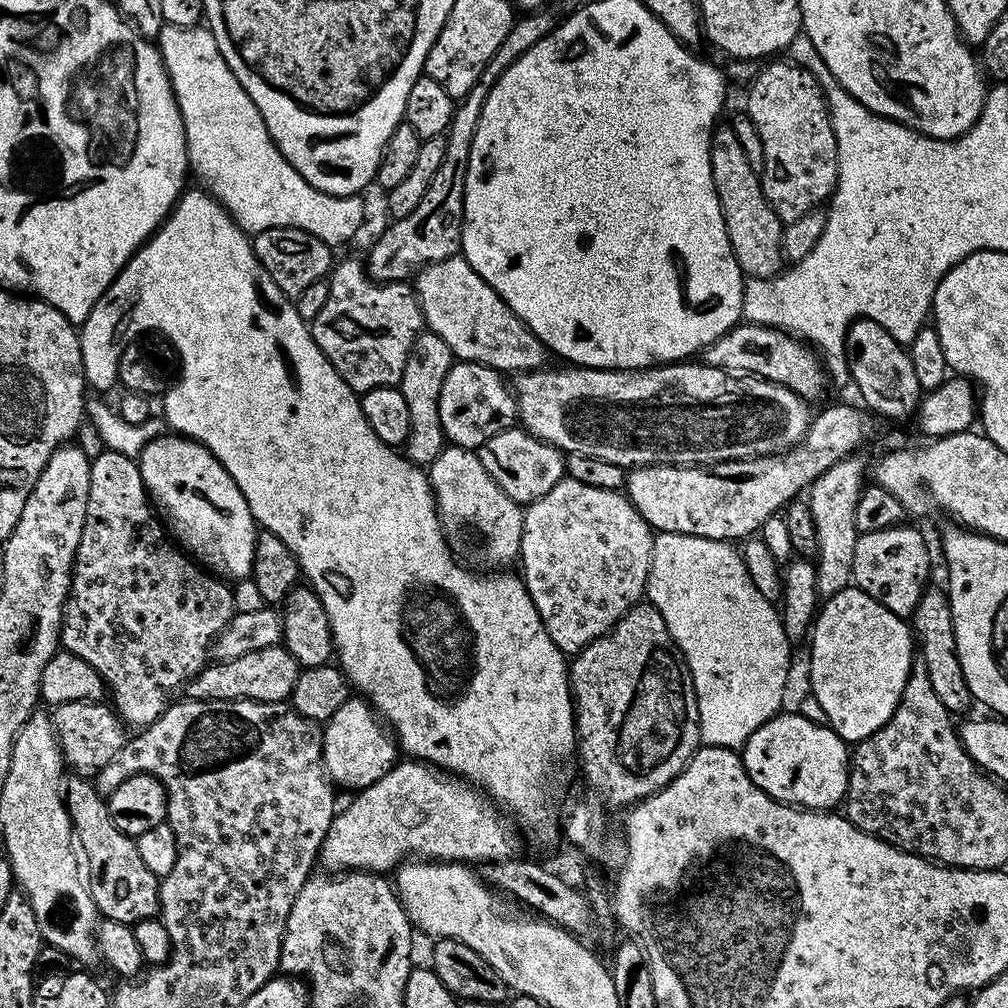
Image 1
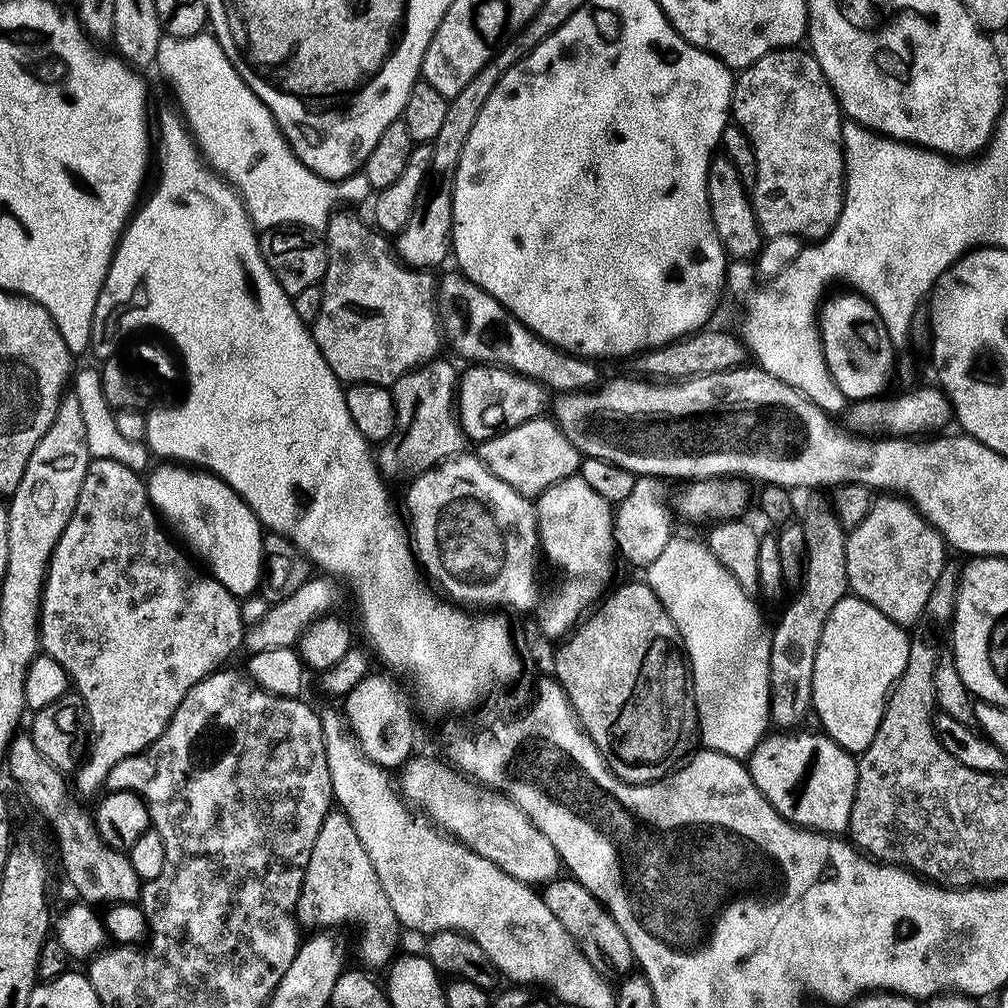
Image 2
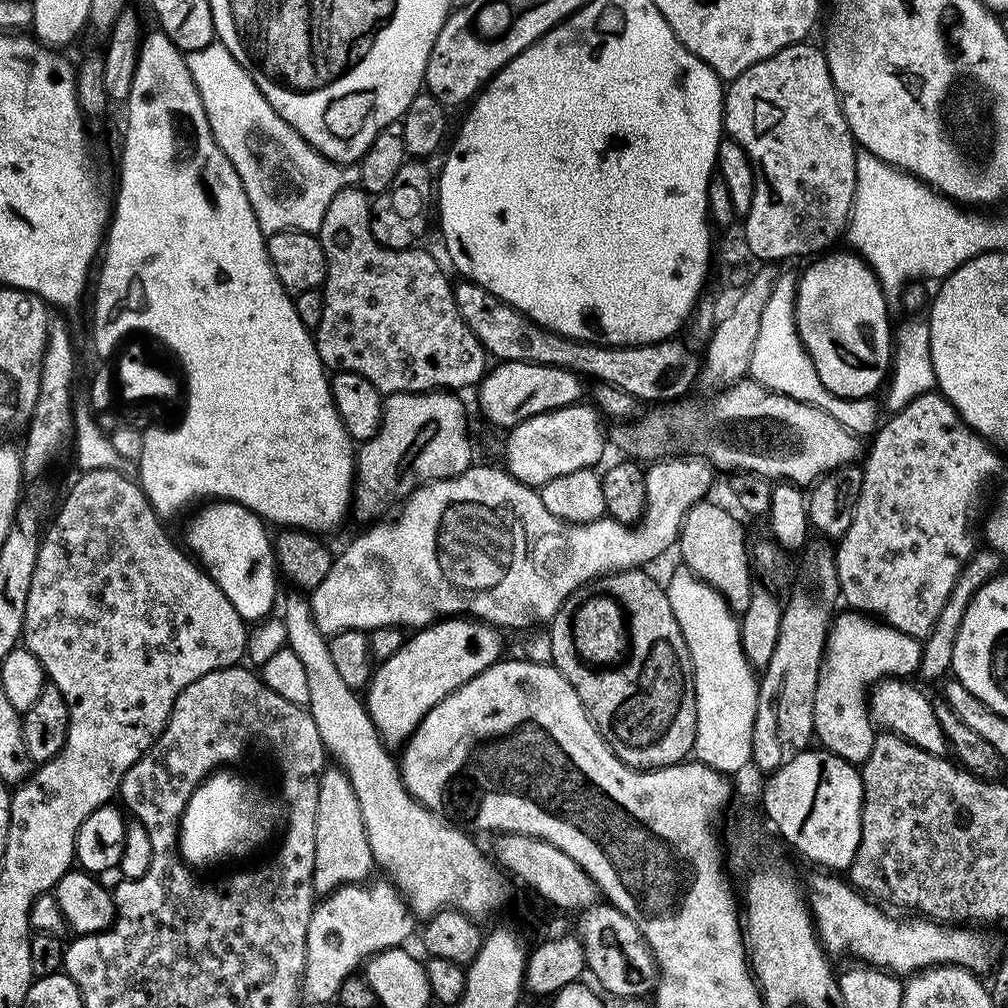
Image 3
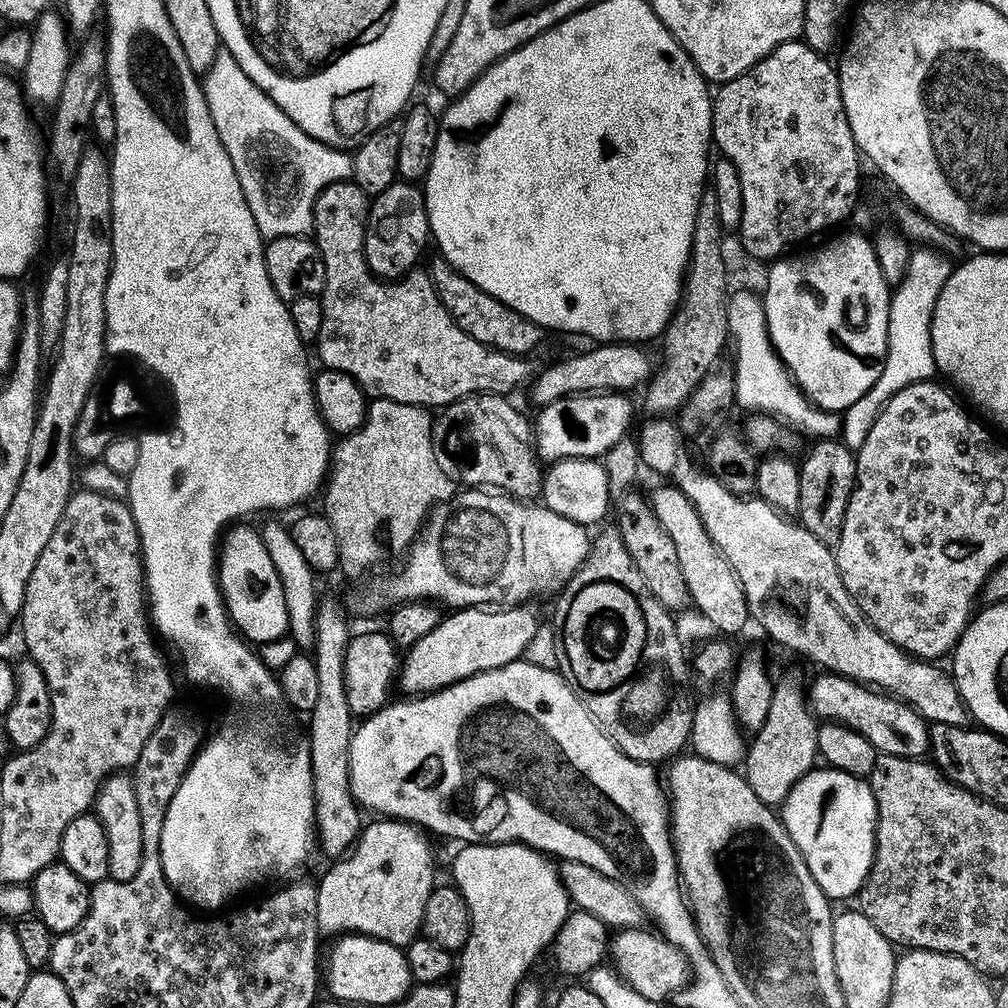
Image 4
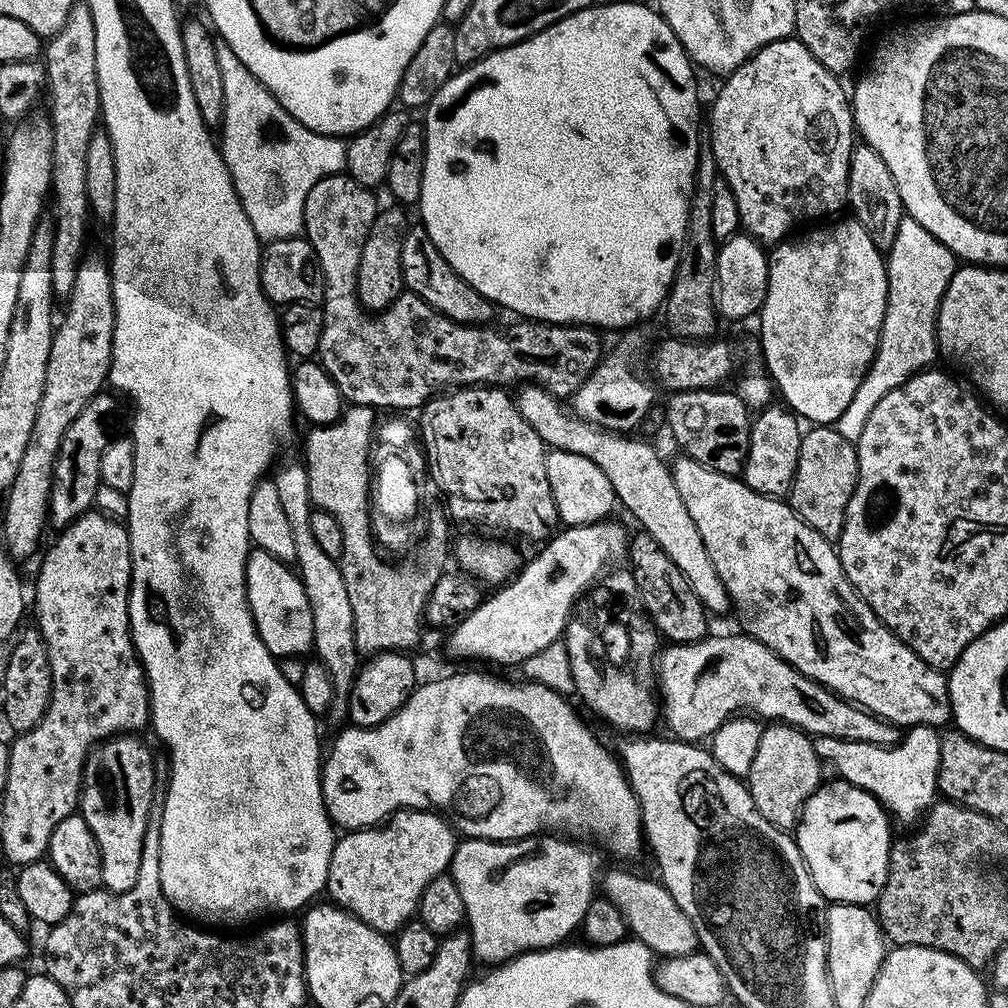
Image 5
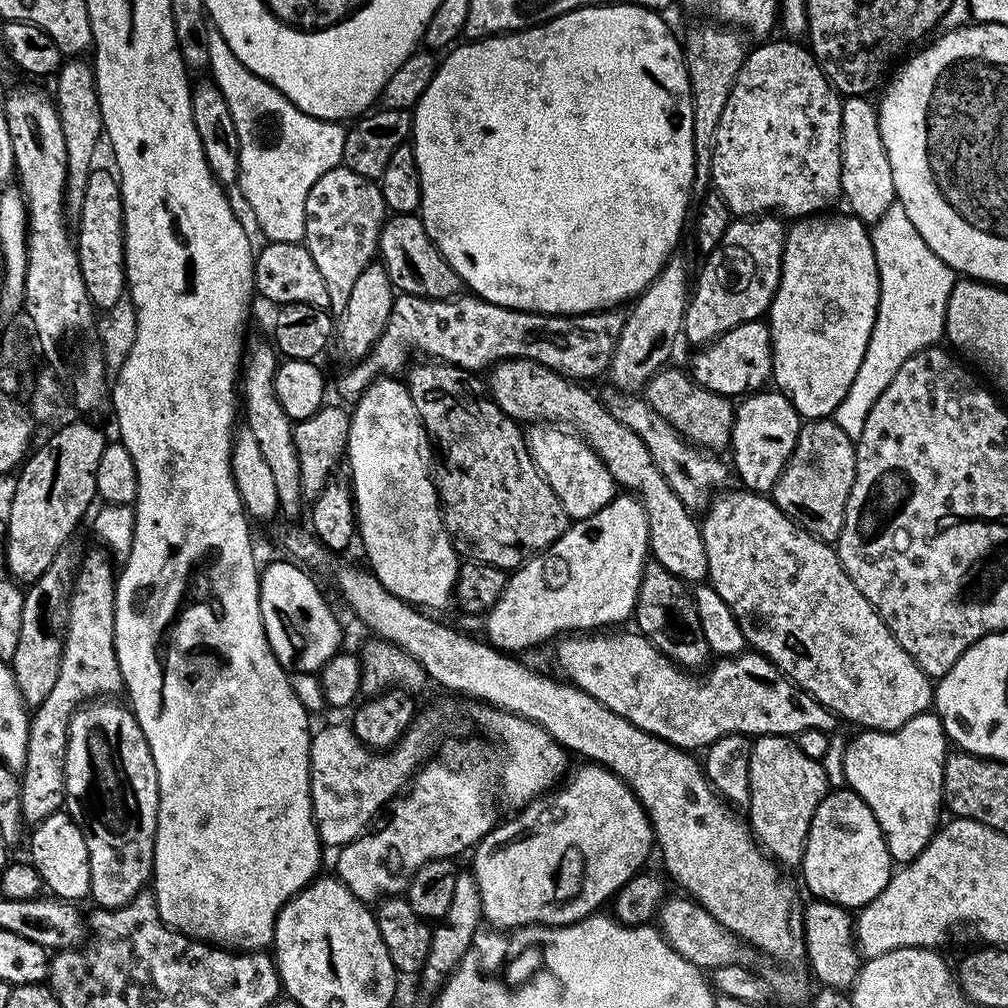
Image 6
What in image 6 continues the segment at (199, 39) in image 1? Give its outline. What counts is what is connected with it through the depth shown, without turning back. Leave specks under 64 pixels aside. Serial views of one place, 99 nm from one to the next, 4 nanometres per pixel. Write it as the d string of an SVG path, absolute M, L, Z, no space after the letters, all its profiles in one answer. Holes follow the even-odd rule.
M215 26L210 27L209 41L210 62L207 71L230 106L230 118L234 118L234 130L238 134L238 189L244 195L257 226L264 231L265 241L299 244L303 241L306 230L306 194L310 194L310 186L314 186L314 182L318 182L318 178L322 178L326 170L334 170L343 165L345 125L334 120L319 120L298 110L298 106L291 104L270 82L258 78L258 74L246 70L246 66L238 62L234 50L226 46L226 38L222 38Z

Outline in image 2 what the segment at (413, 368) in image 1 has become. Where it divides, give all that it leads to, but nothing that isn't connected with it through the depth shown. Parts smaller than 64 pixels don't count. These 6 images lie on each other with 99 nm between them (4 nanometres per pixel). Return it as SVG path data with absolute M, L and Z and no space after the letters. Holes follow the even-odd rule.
M437 358L429 360L428 363L420 365L419 368L412 369L411 372L406 373L402 378L398 378L391 384L392 397L394 398L394 406L396 407L396 425L390 434L390 438L385 440L378 448L378 467L385 477L391 478L393 476L396 480L404 480L403 482L411 481L417 476L421 476L426 470L435 468L437 464L441 464L443 460L450 460L453 456L461 455L465 451L464 444L466 445L466 437L464 432L460 429L460 417L456 411L456 390L458 387L458 371L451 364L450 361L444 360L445 358Z

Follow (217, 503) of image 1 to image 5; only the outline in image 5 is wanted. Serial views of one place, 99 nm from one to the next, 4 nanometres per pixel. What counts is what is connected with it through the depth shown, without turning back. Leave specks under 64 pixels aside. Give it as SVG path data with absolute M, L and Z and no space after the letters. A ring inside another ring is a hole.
M253 547L251 551L248 561L245 559L242 564L242 592L248 598L248 609L252 611L256 633L260 635L266 650L270 650L272 656L277 658L303 657L304 651L312 648L314 618L310 614L310 602L306 598L306 590L302 586L299 575L289 565L266 554L266 550Z

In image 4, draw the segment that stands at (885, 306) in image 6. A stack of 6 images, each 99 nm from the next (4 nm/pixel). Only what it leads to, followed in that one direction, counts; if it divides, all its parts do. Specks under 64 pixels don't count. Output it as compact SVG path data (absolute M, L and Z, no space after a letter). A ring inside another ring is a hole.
M920 246L910 258L910 264L902 282L895 285L888 301L888 346L887 358L883 364L882 374L878 382L842 413L842 425L839 439L850 449L858 449L866 442L866 434L870 434L870 426L874 426L874 418L882 410L882 406L898 390L912 385L916 381L931 379L937 371L933 360L932 315L938 302L938 294L942 294L942 286L946 286L946 278L950 278L954 264L946 257L939 256L939 251Z

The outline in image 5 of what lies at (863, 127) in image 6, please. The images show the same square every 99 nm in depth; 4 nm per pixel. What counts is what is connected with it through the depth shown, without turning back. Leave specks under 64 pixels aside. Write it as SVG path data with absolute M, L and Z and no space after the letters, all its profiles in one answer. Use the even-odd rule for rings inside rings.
M863 142L857 143L852 149L847 207L852 208L851 215L860 223L862 230L870 234L870 242L874 242L882 254L888 253L890 246L894 246L898 226L902 226L906 215L904 203L898 194L898 186L894 186L894 174L890 174L890 166L882 162L882 154Z

